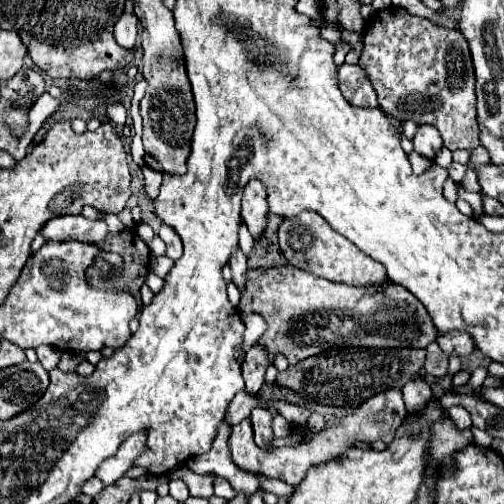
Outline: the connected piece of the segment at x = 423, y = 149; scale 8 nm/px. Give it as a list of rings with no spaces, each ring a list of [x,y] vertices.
[[[419,126],[413,138],[413,144],[415,144],[415,152],[429,158],[431,162],[435,160],[437,152],[443,148],[441,136],[437,134],[437,130],[433,130],[433,126]]]

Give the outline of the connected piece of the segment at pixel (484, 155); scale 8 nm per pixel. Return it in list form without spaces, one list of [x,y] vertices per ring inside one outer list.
[[[480,145],[472,151],[471,160],[469,161],[469,164],[467,164],[467,167],[469,169],[475,169],[481,164],[489,163],[489,159],[489,152]]]

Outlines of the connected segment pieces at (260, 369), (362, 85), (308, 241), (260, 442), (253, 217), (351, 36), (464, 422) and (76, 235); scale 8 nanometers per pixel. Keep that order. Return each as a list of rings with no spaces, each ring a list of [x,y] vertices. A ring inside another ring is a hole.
[[[257,344],[257,346],[247,350],[247,354],[243,358],[243,364],[241,364],[241,370],[243,370],[243,378],[245,378],[245,390],[249,394],[259,392],[259,388],[265,382],[265,370],[269,368],[269,364],[271,362],[269,362],[265,346]]]
[[[341,64],[337,68],[339,74],[339,90],[351,106],[377,108],[377,94],[373,94],[373,86],[369,86],[369,78],[365,70],[351,64]]]
[[[301,212],[297,218],[283,220],[279,226],[279,248],[289,264],[331,282],[343,282],[351,286],[383,286],[389,280],[379,262],[373,262],[367,254],[353,246],[353,242],[337,234],[325,222],[325,218],[315,212]]]
[[[257,406],[257,408],[251,410],[251,424],[253,424],[255,442],[257,442],[257,446],[261,446],[261,448],[265,448],[265,450],[269,450],[269,448],[267,448],[267,442],[273,438],[271,418],[273,418],[273,416],[271,416],[265,408],[261,408],[261,406]]]
[[[251,180],[247,186],[245,186],[245,192],[243,192],[241,201],[241,218],[253,240],[257,242],[265,230],[265,220],[267,220],[267,194],[265,194],[265,188],[261,186],[261,182],[257,180]]]
[[[339,27],[342,38],[344,40],[347,40],[353,46],[353,49],[357,50],[358,52],[361,51],[361,48],[363,47],[362,44],[362,37],[363,37],[363,32],[349,32],[341,27]]]
[[[451,406],[451,408],[447,410],[447,416],[455,422],[455,426],[457,426],[459,430],[471,426],[471,416],[469,416],[469,412],[467,412],[463,406]]]
[[[81,214],[77,216],[57,216],[43,224],[41,236],[49,242],[65,242],[65,240],[79,240],[79,242],[101,242],[107,236],[107,222],[105,220],[89,220]]]

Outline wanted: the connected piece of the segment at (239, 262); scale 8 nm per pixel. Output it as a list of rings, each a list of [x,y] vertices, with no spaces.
[[[237,250],[237,254],[229,260],[229,266],[231,266],[231,274],[233,274],[233,282],[235,286],[239,288],[239,292],[245,290],[245,282],[247,282],[247,258],[241,250]]]

